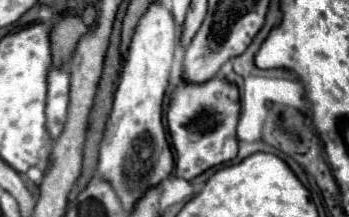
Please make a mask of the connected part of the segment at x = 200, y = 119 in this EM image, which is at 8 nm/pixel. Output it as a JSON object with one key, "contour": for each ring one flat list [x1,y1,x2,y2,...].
{"contour":[[214,78,206,84,194,86,180,82,168,106,168,130,176,152,176,176,192,180,212,166,232,160,238,154,236,124,240,114,238,88,228,80]]}

